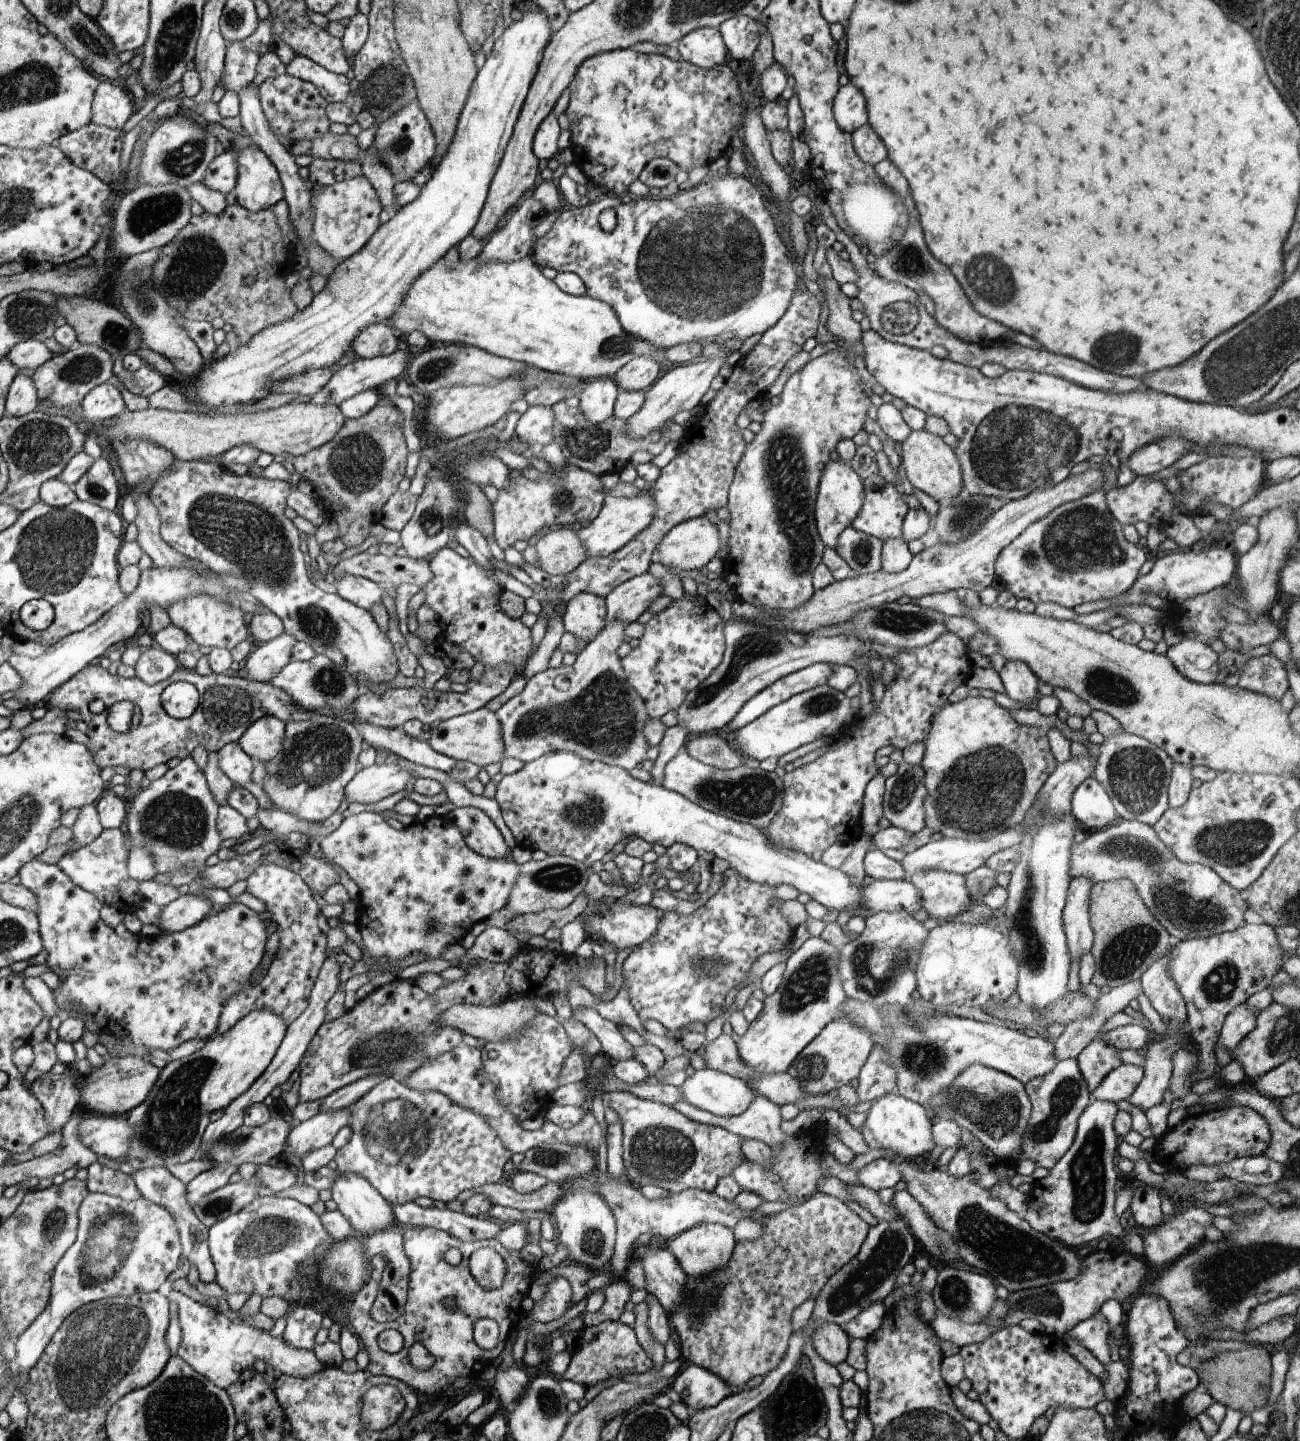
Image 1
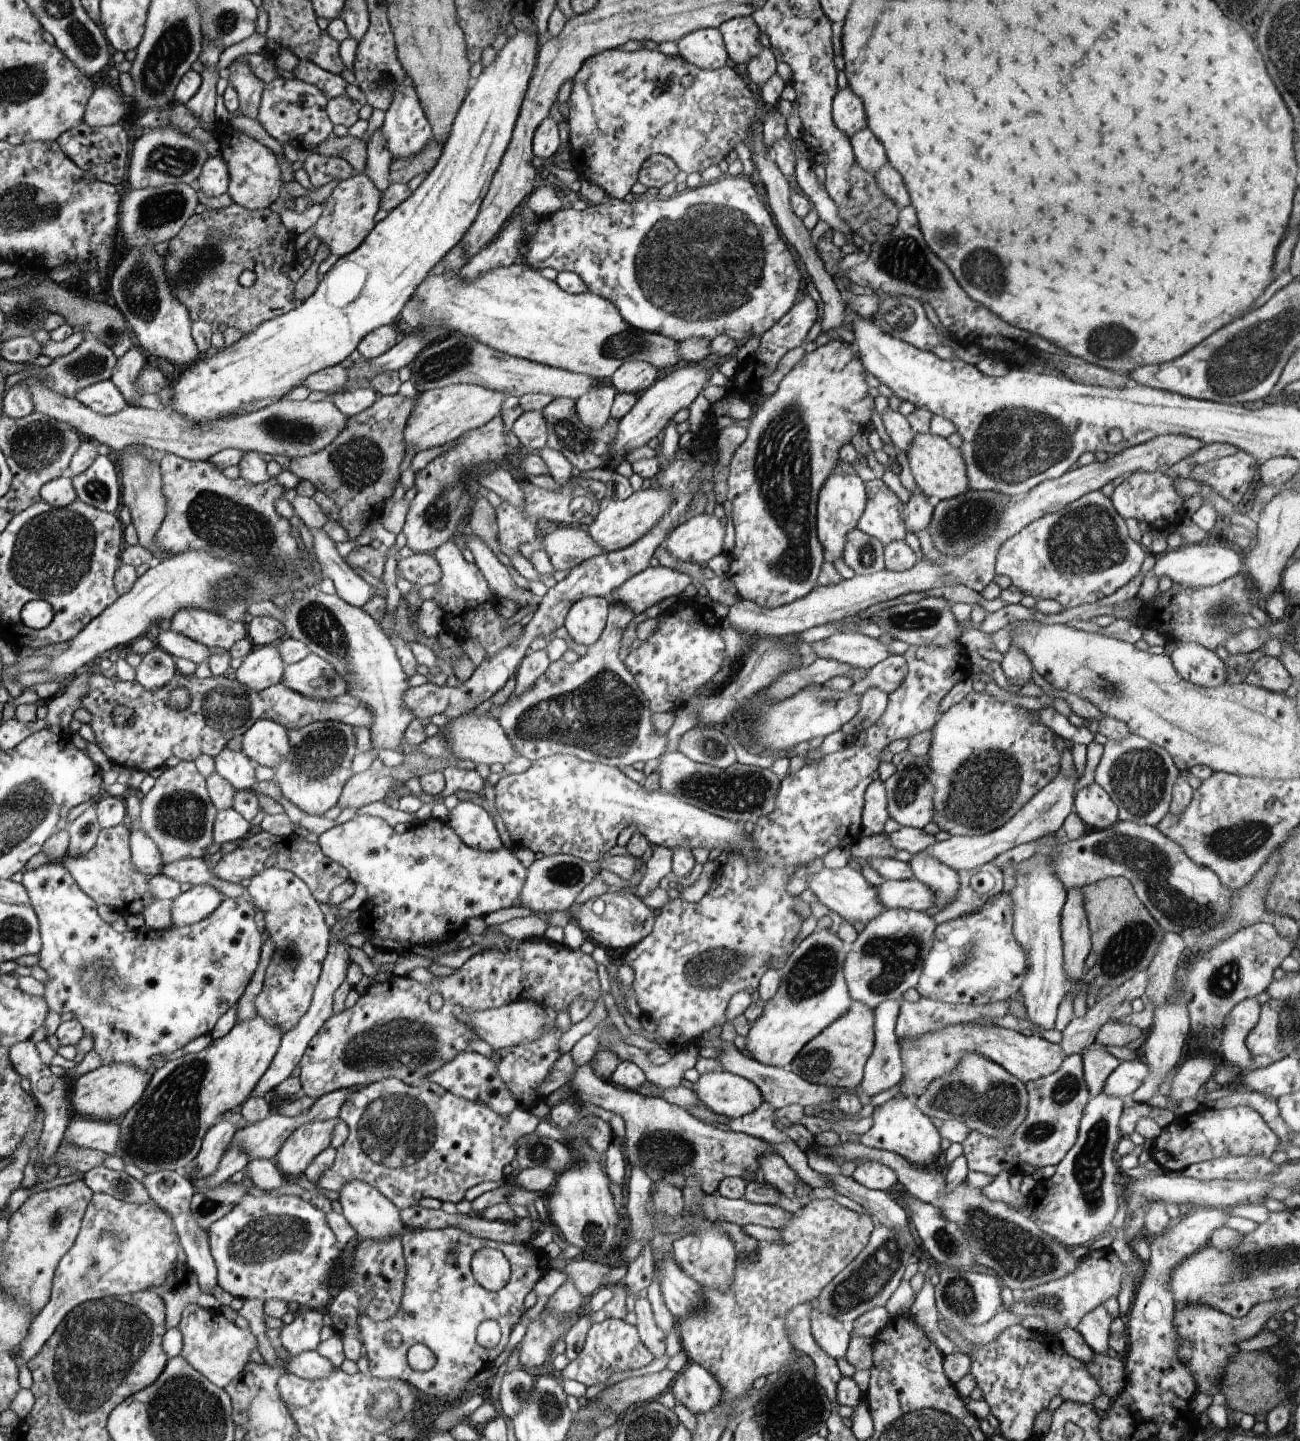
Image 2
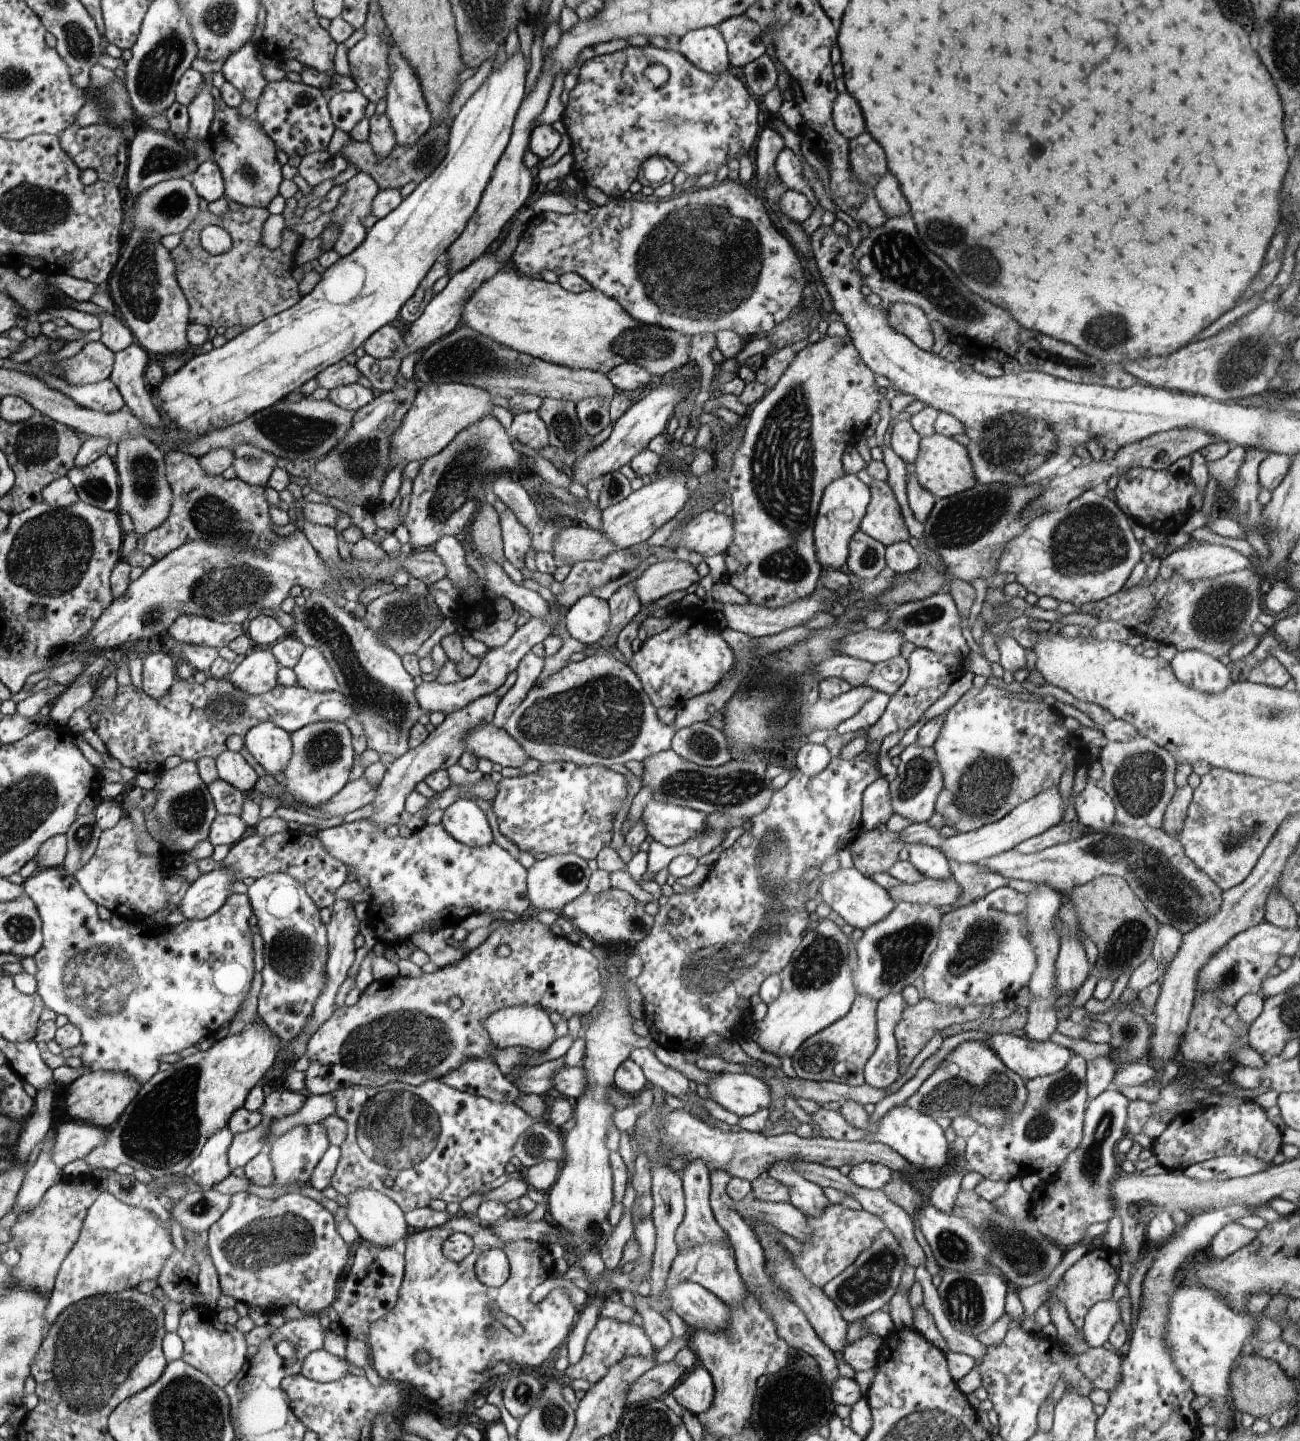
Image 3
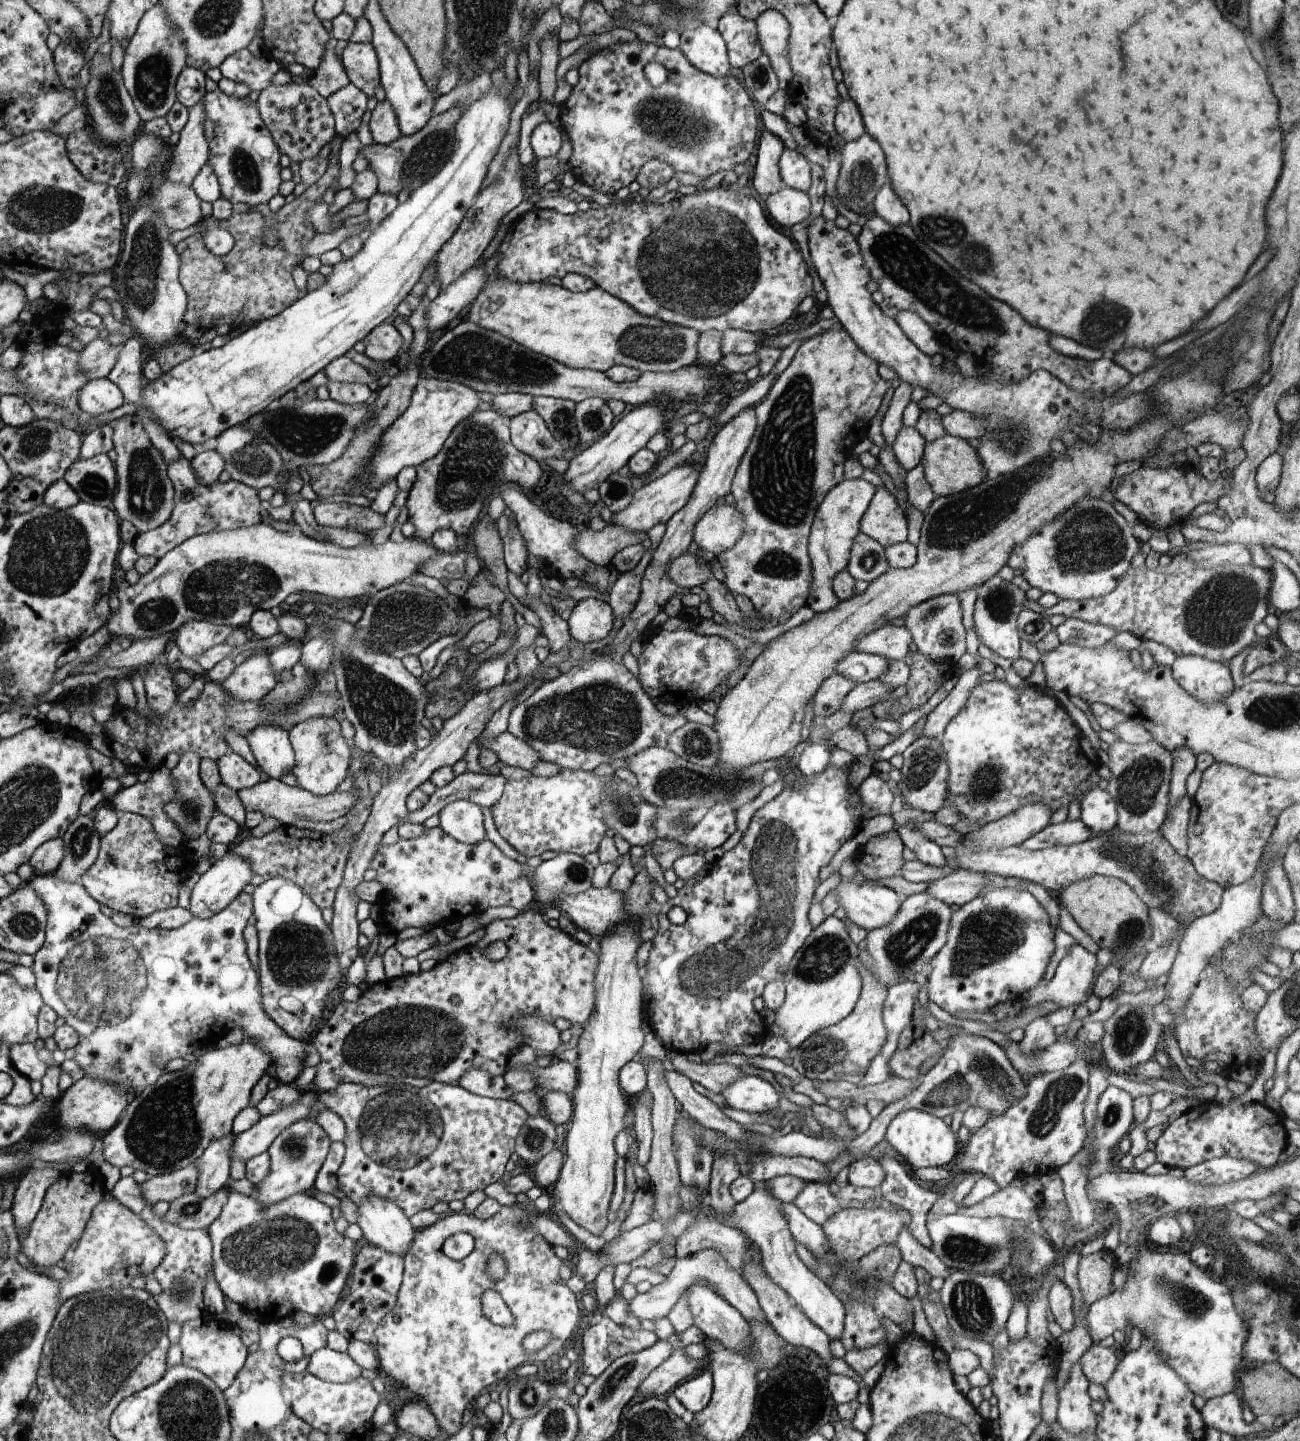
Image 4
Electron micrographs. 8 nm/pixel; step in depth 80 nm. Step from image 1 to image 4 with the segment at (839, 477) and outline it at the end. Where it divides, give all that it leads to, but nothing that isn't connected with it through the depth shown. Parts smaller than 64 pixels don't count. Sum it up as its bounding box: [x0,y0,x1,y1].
[806,477,877,613]

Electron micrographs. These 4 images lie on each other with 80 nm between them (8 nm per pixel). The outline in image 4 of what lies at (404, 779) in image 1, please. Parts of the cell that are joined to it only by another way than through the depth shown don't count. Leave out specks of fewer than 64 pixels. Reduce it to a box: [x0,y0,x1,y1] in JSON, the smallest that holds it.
[236,779,361,825]

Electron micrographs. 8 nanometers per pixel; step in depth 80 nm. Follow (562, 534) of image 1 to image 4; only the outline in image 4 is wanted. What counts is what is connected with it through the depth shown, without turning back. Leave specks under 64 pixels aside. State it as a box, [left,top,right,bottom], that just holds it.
[575,524,646,565]

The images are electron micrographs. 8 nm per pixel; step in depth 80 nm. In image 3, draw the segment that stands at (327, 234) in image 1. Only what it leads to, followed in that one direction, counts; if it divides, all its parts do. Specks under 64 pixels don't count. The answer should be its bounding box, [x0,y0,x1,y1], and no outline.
[330,171,380,257]

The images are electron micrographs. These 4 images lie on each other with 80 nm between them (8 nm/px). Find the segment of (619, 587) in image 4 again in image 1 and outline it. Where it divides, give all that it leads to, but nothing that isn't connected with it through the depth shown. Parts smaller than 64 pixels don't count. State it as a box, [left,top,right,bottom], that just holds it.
[495,622,659,771]

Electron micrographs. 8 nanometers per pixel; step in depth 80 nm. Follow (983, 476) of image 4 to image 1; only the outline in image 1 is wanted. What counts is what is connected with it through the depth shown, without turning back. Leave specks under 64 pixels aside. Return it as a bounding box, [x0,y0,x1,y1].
[902,431,964,503]

